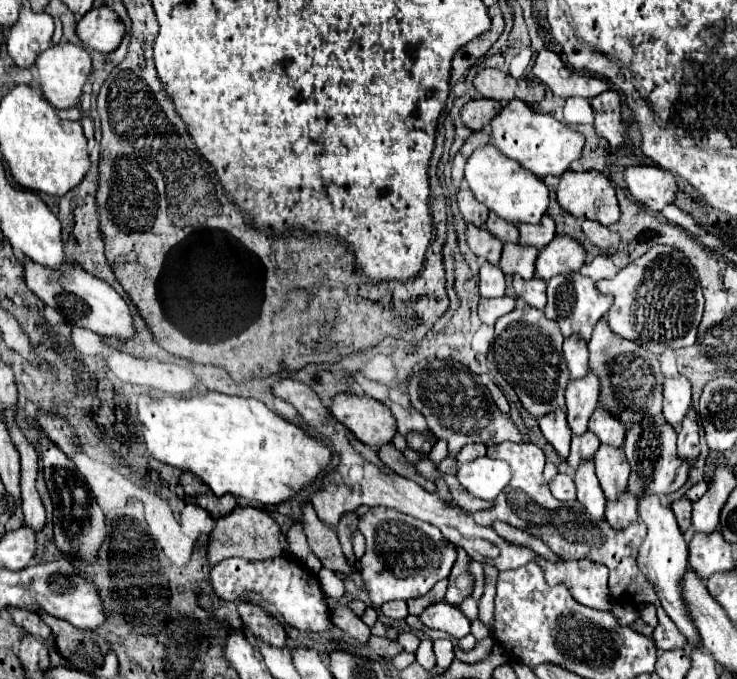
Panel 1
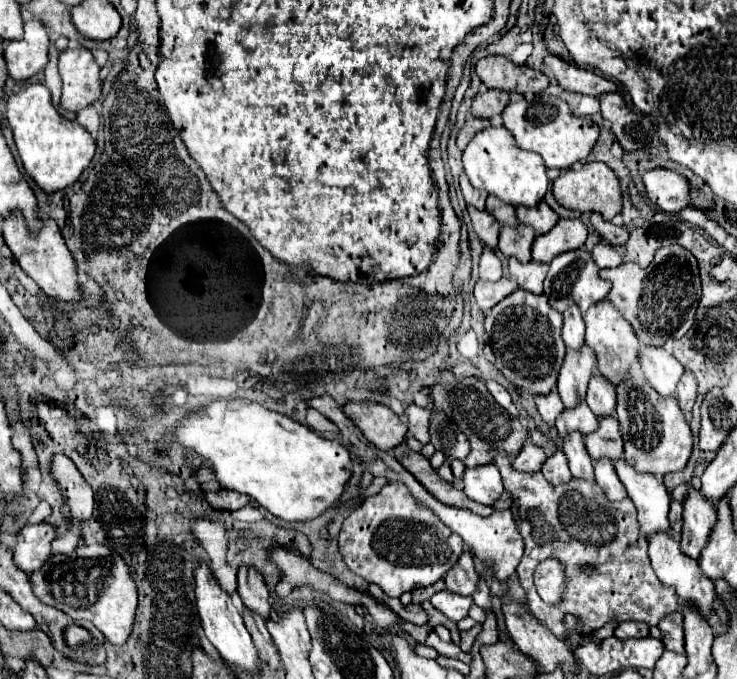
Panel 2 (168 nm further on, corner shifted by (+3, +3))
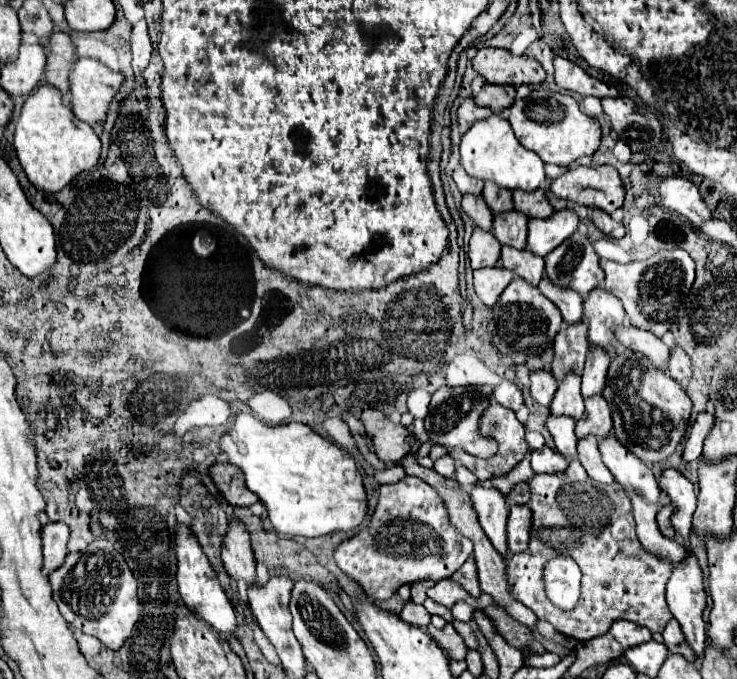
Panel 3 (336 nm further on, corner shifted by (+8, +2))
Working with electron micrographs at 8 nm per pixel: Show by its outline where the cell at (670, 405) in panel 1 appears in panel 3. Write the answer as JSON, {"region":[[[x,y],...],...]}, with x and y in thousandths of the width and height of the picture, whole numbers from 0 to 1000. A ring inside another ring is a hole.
{"region":[[[847,479],[836,487],[839,505],[847,508],[855,517],[868,520],[877,532],[882,532],[882,538],[890,546],[904,549],[906,546],[906,529],[909,529],[909,514],[885,490],[863,485],[858,479]]]}

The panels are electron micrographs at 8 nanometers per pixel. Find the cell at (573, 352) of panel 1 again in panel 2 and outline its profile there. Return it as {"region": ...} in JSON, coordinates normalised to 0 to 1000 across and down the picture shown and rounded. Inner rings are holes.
{"region":[[[777,451],[777,454],[769,454],[764,459],[764,468],[767,468],[767,477],[764,477],[764,501],[767,501],[769,513],[786,515],[788,507],[791,507],[791,498],[794,498],[791,462],[788,462],[788,457],[783,451]]]}

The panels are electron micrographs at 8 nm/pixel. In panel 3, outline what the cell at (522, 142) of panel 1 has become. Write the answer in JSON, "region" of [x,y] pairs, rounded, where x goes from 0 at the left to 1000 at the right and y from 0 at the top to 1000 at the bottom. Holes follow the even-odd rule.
{"region":[[[730,131],[730,146],[703,146],[689,163],[689,178],[700,196],[700,205],[719,222],[730,225],[738,240],[771,246],[787,231],[801,231],[814,214],[814,181],[806,172],[792,169],[784,152],[771,137],[752,137]]]}

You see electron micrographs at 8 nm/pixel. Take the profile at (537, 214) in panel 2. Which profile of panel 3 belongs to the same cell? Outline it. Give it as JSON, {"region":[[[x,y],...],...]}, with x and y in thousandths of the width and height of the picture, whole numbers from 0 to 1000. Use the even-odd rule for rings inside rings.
{"region":[[[700,278],[697,281],[697,308],[711,314],[716,323],[741,323],[752,314],[752,308],[746,305],[735,278],[722,281],[722,284],[711,284],[711,281]]]}

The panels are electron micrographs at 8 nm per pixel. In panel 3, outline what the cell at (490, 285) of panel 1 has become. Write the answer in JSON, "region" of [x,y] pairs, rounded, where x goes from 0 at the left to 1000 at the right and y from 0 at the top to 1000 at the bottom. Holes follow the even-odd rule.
{"region":[[[643,337],[638,349],[638,390],[640,396],[657,396],[657,393],[670,393],[678,381],[678,358],[668,343],[657,343],[651,337]]]}

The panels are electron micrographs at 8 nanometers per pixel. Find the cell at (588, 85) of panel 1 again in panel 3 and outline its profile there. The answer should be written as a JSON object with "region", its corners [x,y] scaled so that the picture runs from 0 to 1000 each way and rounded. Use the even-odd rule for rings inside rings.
{"region":[[[754,84],[752,87],[752,102],[754,102],[752,116],[754,116],[754,125],[760,131],[776,134],[776,137],[787,137],[790,143],[792,140],[803,140],[803,143],[814,143],[814,146],[817,143],[836,143],[839,140],[836,128],[822,125],[822,122],[817,122],[809,113],[801,113],[784,96],[773,93],[765,84]]]}

